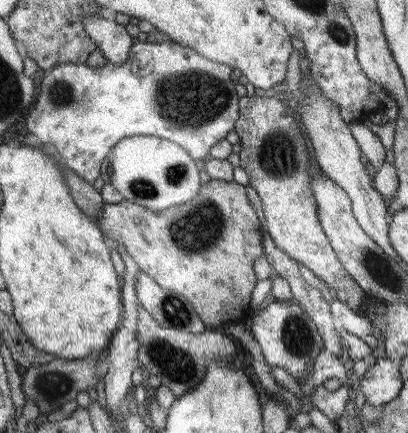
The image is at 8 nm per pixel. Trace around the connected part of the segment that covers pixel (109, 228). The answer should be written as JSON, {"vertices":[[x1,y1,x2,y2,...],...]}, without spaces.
{"vertices":[[210,179,200,185,198,194,192,200,154,212,130,203,125,198,116,204,103,203,101,215,92,218,92,222,101,230,106,242,114,247,122,244,139,270,152,278,160,288,183,296,193,306,206,328,241,322,249,314,249,296,256,282,253,262,263,252,263,231,242,185,233,180,226,182]]}

